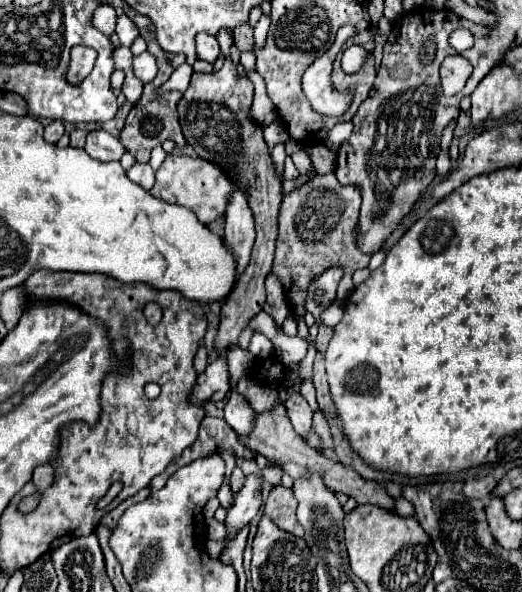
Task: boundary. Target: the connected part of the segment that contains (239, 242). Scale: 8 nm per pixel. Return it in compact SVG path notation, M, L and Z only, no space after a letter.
M241 191L229 197L229 209L225 215L225 243L237 257L237 271L243 273L249 263L249 253L255 241L255 221L249 203Z

